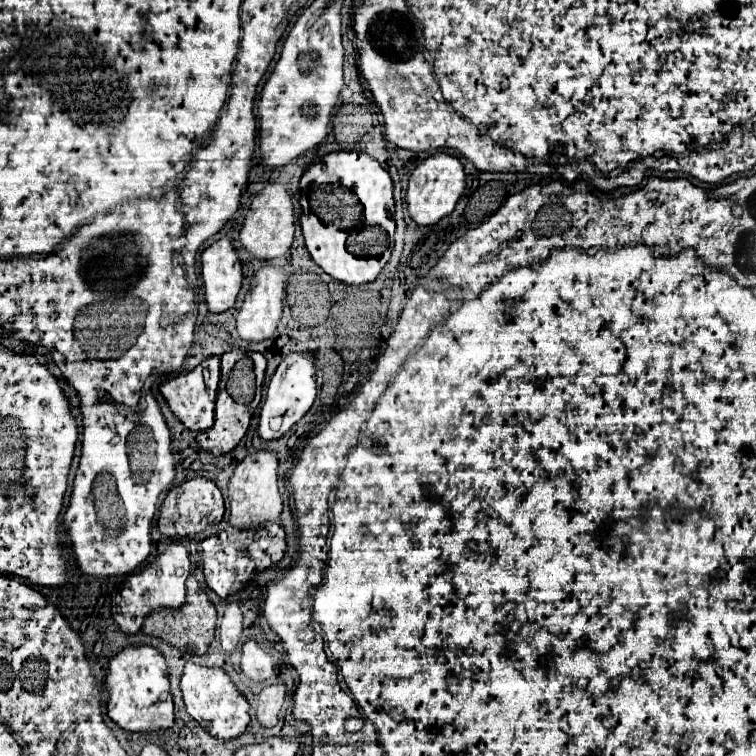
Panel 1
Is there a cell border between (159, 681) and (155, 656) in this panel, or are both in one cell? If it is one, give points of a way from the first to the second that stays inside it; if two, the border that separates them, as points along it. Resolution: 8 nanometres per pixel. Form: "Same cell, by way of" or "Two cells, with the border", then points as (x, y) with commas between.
Same cell, by way of (154, 669)

